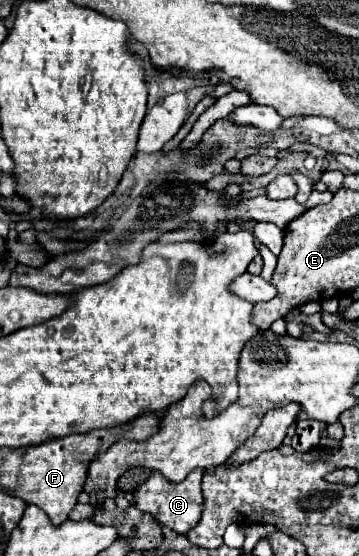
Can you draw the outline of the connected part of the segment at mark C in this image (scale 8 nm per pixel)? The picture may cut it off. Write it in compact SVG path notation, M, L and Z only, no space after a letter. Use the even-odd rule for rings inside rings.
M194 470L188 474L188 478L182 484L172 484L164 480L160 472L152 472L152 476L134 492L134 506L142 510L144 514L150 514L160 526L172 528L178 534L186 534L190 528L196 526L202 514L202 492L200 492L200 480L204 470Z

